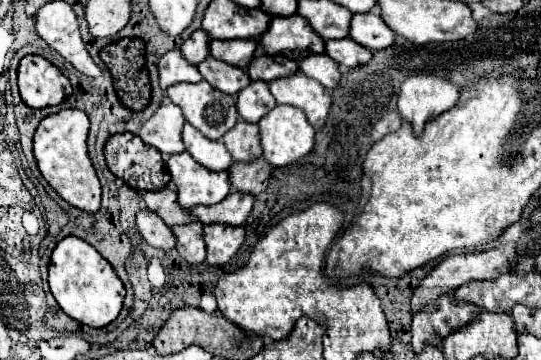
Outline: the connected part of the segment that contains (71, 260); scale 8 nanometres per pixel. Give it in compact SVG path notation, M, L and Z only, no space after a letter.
M78 237L62 239L52 251L48 273L50 273L48 277L50 291L56 303L66 315L76 319L78 323L100 329L110 325L118 317L124 303L126 289L120 277L114 273L112 265L90 243Z

